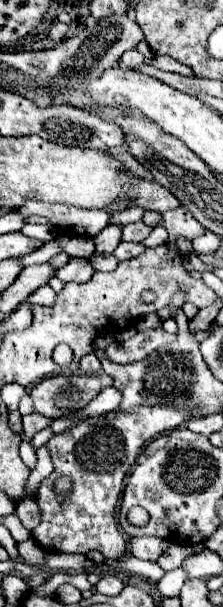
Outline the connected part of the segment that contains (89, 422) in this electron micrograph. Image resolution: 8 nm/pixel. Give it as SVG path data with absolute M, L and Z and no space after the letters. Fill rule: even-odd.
M136 407L136 413L110 411L108 415L90 417L74 425L72 429L54 435L46 449L54 463L54 471L42 481L36 491L36 503L42 513L40 525L32 531L32 537L50 551L56 553L90 553L100 551L106 559L122 559L126 553L124 531L118 529L118 501L122 481L136 461L142 447L160 433L172 431L186 421L200 417L192 407ZM60 477L72 479L72 489L60 501L54 491L54 481Z

